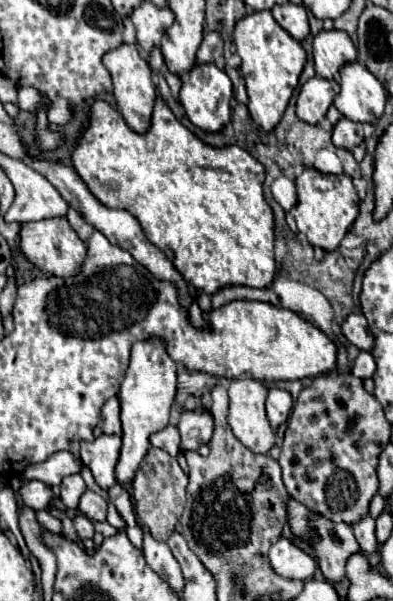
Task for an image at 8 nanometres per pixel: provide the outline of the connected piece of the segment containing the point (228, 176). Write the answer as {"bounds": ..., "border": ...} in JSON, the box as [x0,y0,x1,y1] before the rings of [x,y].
{"bounds":[71,97,275,295],"border":[[[163,97],[155,99],[151,125],[145,133],[131,131],[125,119],[119,117],[107,101],[95,99],[89,111],[89,123],[73,147],[71,163],[89,191],[105,207],[129,211],[139,221],[145,237],[159,247],[183,279],[197,289],[213,295],[213,291],[219,291],[229,283],[249,287],[271,285],[275,275],[275,233],[273,211],[263,197],[263,165],[237,145],[217,149],[201,143],[177,121]]]}

